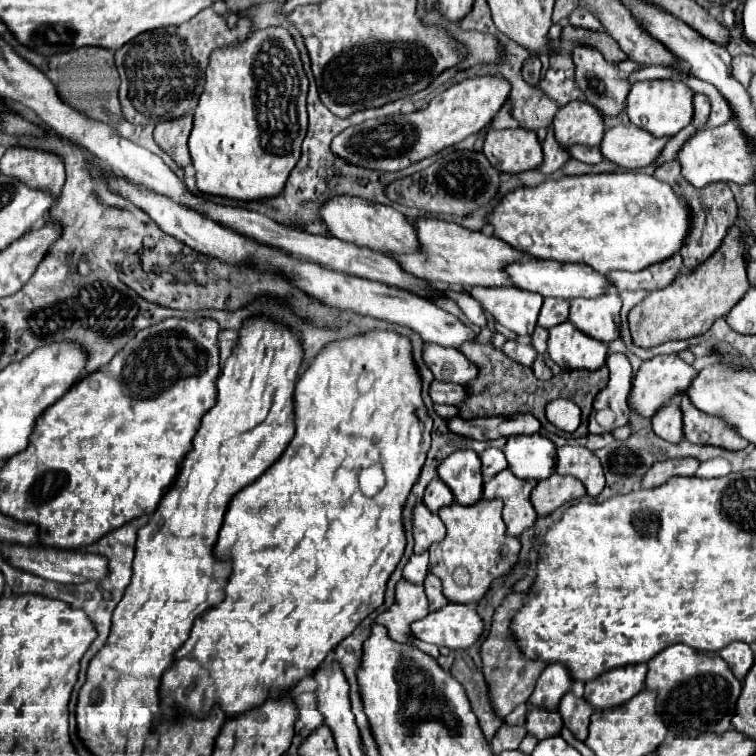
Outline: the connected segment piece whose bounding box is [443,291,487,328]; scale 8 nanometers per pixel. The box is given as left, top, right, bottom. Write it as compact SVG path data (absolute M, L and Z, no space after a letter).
M444 291L443 293L460 307L470 322L480 328L487 326L487 320L480 303L469 293L458 293L454 291Z

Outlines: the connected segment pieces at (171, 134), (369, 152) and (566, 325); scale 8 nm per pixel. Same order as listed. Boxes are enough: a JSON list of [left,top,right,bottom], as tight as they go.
[[154,112,192,168],[332,78,510,172],[548,322,608,370]]

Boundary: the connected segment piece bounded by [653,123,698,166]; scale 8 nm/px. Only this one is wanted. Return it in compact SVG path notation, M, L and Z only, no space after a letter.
M690 123L674 137L670 138L670 140L667 142L666 146L664 147L662 154L660 154L660 157L658 157L653 162L653 164L656 166L660 166L663 163L665 163L665 161L671 161L676 159L676 157L674 156L676 156L676 154L682 148L683 144L697 131L698 129L694 126L694 124Z

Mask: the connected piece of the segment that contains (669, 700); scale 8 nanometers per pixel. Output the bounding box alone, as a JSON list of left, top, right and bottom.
[644,644,742,738]

